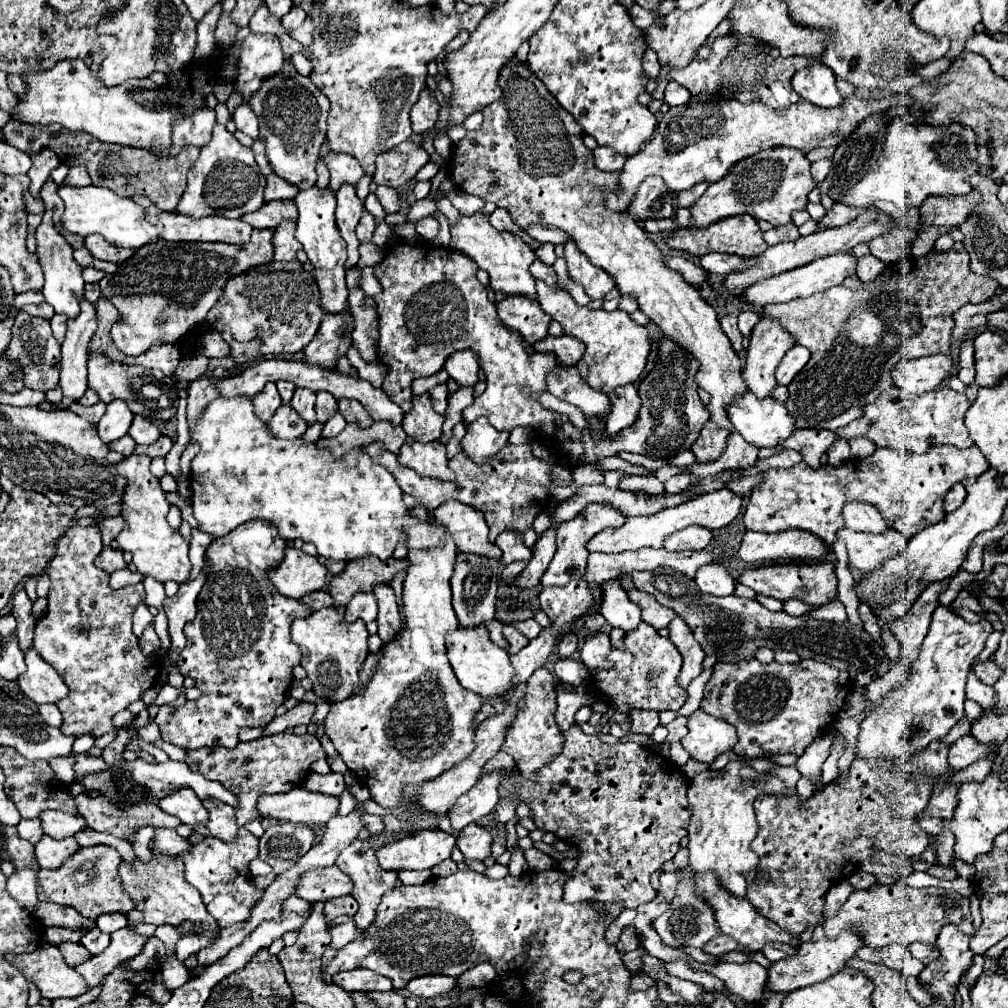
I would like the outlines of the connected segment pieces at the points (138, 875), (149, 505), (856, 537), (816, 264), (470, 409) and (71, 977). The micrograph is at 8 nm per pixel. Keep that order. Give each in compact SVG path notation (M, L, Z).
M153 854L153 860L149 864L143 864L139 858L135 860L123 860L119 868L121 880L135 900L135 908L127 914L131 922L143 922L143 924L171 924L179 926L181 922L201 922L203 928L219 928L217 920L213 920L201 900L201 894L185 882L183 866L181 860L163 856L163 854Z
M127 456L123 462L115 464L117 472L129 480L127 490L123 494L123 516L127 518L125 528L115 538L119 548L133 554L133 564L137 566L137 572L153 576L157 582L185 582L191 574L191 562L189 562L189 542L181 536L179 530L173 530L167 522L169 502L165 498L163 488L159 486L159 480L149 470L149 456Z
M843 528L841 532L837 532L837 538L843 540L847 546L851 568L859 572L869 572L875 566L879 566L883 560L903 552L909 542L895 528L885 530L881 534L865 534Z
M839 252L839 254L833 254L833 256L817 258L811 264L805 264L801 268L795 268L795 270L789 270L789 272L783 272L783 274L777 274L773 278L759 280L757 284L749 286L743 292L741 300L743 302L749 302L749 304L755 304L755 306L765 306L765 304L771 304L771 302L789 302L789 300L795 300L795 298L813 296L817 292L825 292L831 286L841 284L847 276L853 276L855 274L855 268L857 268L857 262L859 262L859 258L853 256L851 252Z
M395 242L395 244L391 244L391 246L387 248L385 260L383 260L383 262L377 266L377 270L375 270L375 274L377 274L377 278L379 278L381 286L383 286L383 292L381 292L379 296L375 296L375 302L377 302L377 314L379 314L379 344L377 344L377 352L379 352L381 362L387 366L387 376L385 376L385 382L383 382L381 388L383 388L383 390L387 392L387 396L389 396L397 406L401 406L403 412L407 414L409 408L411 408L411 398L413 398L413 396L411 396L411 382L413 382L415 378L430 376L439 372L443 369L445 356L453 354L455 350L475 350L477 356L479 356L479 366L481 366L481 368L485 370L485 374L487 374L487 390L485 390L481 396L477 396L475 402L473 402L471 406L467 406L467 408L463 410L463 422L469 424L469 422L473 422L475 418L485 416L485 418L489 420L491 426L495 426L497 430L503 430L503 432L513 432L517 426L527 426L527 428L531 428L531 430L537 430L537 434L543 434L541 438L547 436L547 442L549 442L549 438L553 438L555 448L559 450L559 454L561 454L563 458L567 458L567 464L571 464L571 466L575 468L577 462L579 462L579 458L581 458L583 452L585 452L585 450L583 450L583 442L581 442L581 428L573 426L571 420L569 420L565 414L559 414L559 412L555 412L555 410L549 410L549 408L545 408L545 406L537 400L537 396L541 396L543 392L547 392L547 384L545 384L545 380L547 380L549 372L553 372L555 368L559 368L557 358L553 358L551 354L539 354L539 352L535 352L535 350L531 348L531 344L527 344L517 332L505 328L505 326L499 322L499 318L497 318L497 308L495 308L493 302L489 302L489 298L487 298L487 290L485 290L485 286L477 280L475 272L477 272L477 264L473 264L473 260L469 260L469 256L465 256L463 252L457 252L457 250L453 250L453 248L437 248L437 246L429 246L429 244L407 246L407 244L399 244L399 242Z
M47 942L39 944L39 948L31 954L9 954L7 960L17 966L25 978L31 978L37 984L43 998L75 998L89 990L87 980L77 974L75 968L65 964L61 950Z

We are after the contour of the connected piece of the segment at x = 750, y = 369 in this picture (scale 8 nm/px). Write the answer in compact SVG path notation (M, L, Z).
M761 318L761 322L753 328L745 356L743 380L747 390L753 392L759 400L771 396L773 388L777 386L775 370L793 344L793 336L785 332L775 320Z

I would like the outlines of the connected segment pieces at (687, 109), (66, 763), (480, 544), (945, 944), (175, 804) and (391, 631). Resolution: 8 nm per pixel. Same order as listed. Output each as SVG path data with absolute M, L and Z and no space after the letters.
M709 94L691 96L683 106L673 106L663 114L663 124L657 126L655 136L633 156L627 156L625 166L619 170L617 190L603 190L605 208L613 212L625 212L633 202L639 184L647 176L661 176L669 192L681 192L699 182L717 182L727 170L741 158L753 156L755 152L771 146L795 146L803 152L809 152L817 146L837 146L847 140L855 126L869 114L881 112L889 106L911 104L911 98L905 94L895 94L887 100L859 100L845 98L837 108L825 110L805 100L791 104L783 110L773 110L761 102L739 104L735 100L717 102Z
M69 756L53 758L53 760L49 760L49 766L53 768L53 772L57 774L57 778L63 784L71 784L73 782L73 758L69 758Z
M449 500L433 512L441 524L449 528L449 534L459 552L471 552L487 558L501 558L501 550L489 542L489 528L475 508Z
M949 924L937 938L937 950L939 958L927 964L917 980L933 998L953 998L961 976L971 968L973 952L969 948L969 936Z
M189 788L179 790L177 794L171 794L159 802L159 808L177 816L183 824L187 824L191 830L199 824L207 824L209 820L209 810L203 808L203 802L197 800L195 792Z
M379 584L373 590L377 602L379 602L379 616L377 616L377 624L379 624L379 638L387 644L391 640L397 638L397 634L403 628L403 616L399 610L399 604L395 600L393 588L389 584Z

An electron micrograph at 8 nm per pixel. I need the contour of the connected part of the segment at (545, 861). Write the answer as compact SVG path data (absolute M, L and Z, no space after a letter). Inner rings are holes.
M531 848L531 850L525 850L525 858L527 858L527 864L531 870L549 870L553 868L555 860L543 852L539 852L537 848Z

